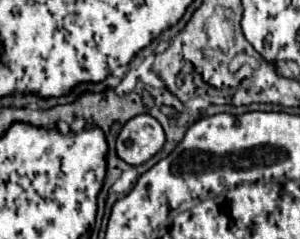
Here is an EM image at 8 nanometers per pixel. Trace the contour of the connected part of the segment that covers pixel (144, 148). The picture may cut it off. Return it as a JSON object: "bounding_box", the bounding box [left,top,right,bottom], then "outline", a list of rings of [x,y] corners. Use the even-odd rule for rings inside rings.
{"bounding_box":[117,115,165,165],"outline":[[[137,115],[127,121],[117,137],[117,157],[129,165],[141,165],[151,159],[165,143],[163,127],[151,115]]]}

